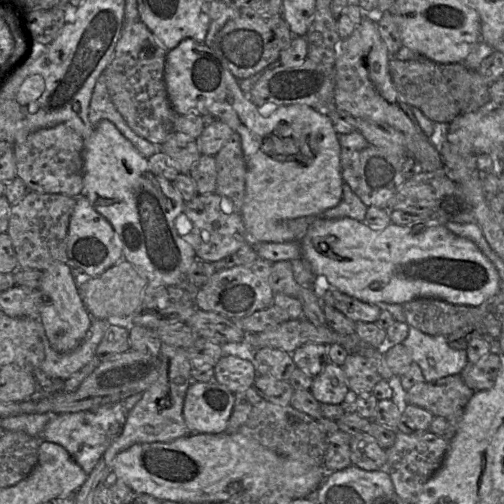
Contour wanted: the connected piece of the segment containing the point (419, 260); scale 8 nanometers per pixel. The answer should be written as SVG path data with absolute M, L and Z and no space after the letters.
M314 218L304 237L299 243L301 247L301 257L310 264L311 269L316 277L324 276L330 287L333 287L350 297L367 302L369 304L393 303L403 305L415 298L427 297L439 298L448 303L456 305L478 307L490 301L500 292L501 279L499 272L493 263L481 252L473 241L454 234L445 225L441 224L441 222L438 222L438 220L426 220L426 222L411 223L404 226L391 223L383 229L375 229L366 225L364 222L359 222L351 218Z

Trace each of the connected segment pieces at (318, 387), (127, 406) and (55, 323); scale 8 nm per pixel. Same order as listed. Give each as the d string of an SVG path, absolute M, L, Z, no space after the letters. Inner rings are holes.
M327 364L313 378L310 392L321 404L347 405L350 400L350 390L342 366Z
M143 393L135 394L115 404L105 404L95 410L53 415L41 437L46 442L62 446L74 461L89 475L111 443L121 435L129 412L142 399Z
M57 262L43 270L39 289L45 296L45 304L40 312L40 321L51 347L59 353L74 350L84 339L92 318L83 304L78 283L73 278L68 265Z

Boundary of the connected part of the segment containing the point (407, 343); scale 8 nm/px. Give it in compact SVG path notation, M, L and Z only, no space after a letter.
M412 326L402 344L420 367L425 382L460 375L468 363L466 350L451 348L445 336L428 335Z

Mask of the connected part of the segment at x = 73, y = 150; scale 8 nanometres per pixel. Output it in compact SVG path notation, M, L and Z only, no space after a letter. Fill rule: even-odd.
M57 124L51 127L38 129L28 134L22 142L13 144L17 176L23 180L29 191L78 197L82 194L83 189L83 150L84 139L66 124Z

